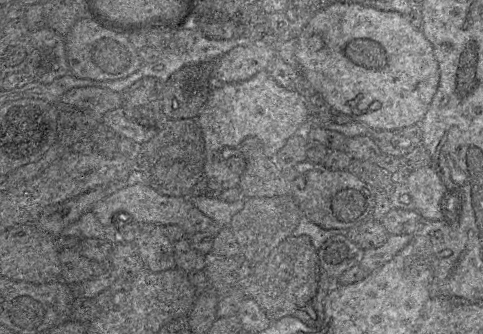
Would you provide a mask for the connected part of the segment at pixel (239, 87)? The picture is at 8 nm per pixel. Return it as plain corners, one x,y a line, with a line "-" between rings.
262,70
242,82
217,82
196,120
205,144
204,175
209,180
220,182
227,189
239,185
245,161
238,155
224,160
222,150
239,150
240,144
246,138
257,137
262,142
264,154
275,158
292,136
308,128
310,107
296,90
282,87
267,70

